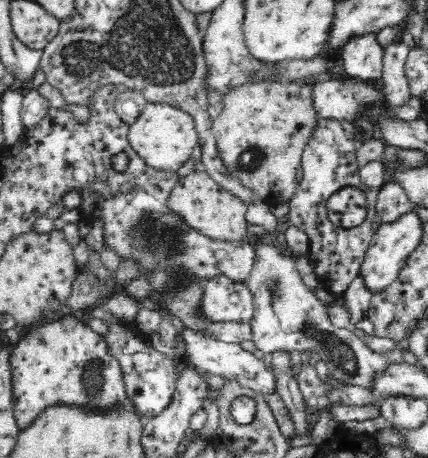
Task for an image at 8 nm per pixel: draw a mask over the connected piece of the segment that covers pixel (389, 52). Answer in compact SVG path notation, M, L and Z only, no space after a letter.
M401 41L385 48L380 83L385 101L391 107L403 107L412 98L409 78L405 74L409 51L410 48Z

